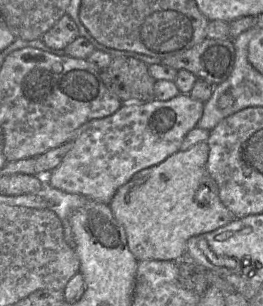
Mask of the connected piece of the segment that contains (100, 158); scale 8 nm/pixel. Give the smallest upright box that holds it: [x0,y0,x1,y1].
[44,93,204,204]

